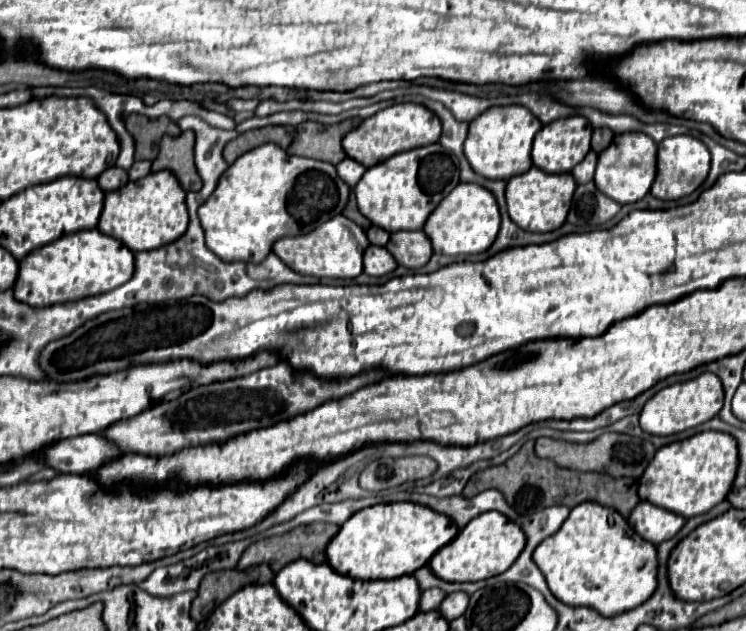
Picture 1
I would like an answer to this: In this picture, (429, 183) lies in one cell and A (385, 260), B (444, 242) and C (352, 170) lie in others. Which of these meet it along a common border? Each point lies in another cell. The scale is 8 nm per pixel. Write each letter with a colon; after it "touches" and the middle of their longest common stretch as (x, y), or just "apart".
A: apart
B: touches (439, 203)
C: touches (359, 178)

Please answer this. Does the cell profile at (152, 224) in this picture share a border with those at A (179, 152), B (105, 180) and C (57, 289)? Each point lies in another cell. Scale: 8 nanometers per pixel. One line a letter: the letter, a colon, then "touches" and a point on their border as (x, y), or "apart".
A: touches (175, 175)
B: touches (117, 189)
C: touches (117, 239)

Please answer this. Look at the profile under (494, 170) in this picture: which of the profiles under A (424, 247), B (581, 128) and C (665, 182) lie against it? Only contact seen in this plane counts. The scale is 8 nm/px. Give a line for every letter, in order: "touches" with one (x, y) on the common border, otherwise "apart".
A: apart
B: touches (532, 145)
C: apart

